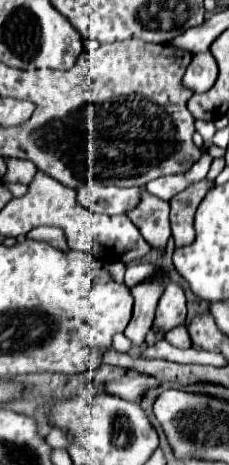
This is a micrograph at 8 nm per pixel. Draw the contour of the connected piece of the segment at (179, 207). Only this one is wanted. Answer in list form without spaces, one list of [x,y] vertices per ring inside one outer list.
[[[196,182],[188,186],[184,192],[170,200],[171,236],[176,247],[183,247],[194,242],[194,212],[200,204],[200,198],[212,188],[212,182]]]

